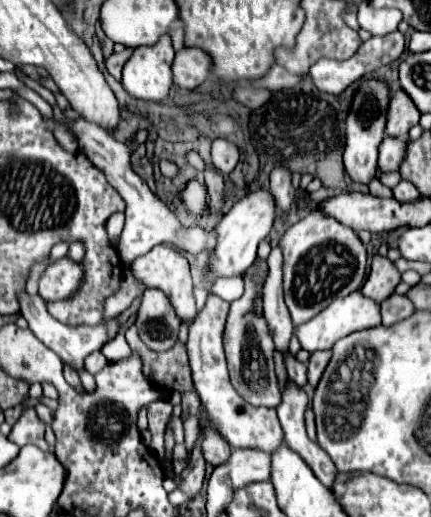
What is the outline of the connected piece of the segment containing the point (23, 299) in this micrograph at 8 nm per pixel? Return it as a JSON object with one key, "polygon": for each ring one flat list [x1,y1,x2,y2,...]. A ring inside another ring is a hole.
{"polygon":[[20,291,18,293,18,303,20,303,20,313,22,317,28,321,28,327,32,329,32,333,42,341,46,343,54,353,58,353,58,357,70,365,72,369,76,371,82,371,84,369,84,359,92,353,92,351,100,351,104,341,106,341,106,327,104,325,96,325,94,329,86,329,82,325,82,329,70,329,68,325,56,321,48,309,44,307,44,301,38,297,38,295,28,295,26,291]]}

